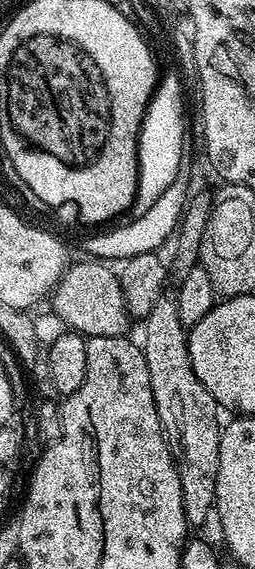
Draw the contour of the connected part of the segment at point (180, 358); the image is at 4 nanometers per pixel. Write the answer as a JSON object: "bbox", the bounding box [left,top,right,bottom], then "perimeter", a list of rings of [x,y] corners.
{"bbox":[142,291,222,526],"perimeter":[[[164,291],[153,305],[152,311],[144,319],[144,339],[142,338],[145,363],[148,364],[149,383],[152,385],[153,401],[156,403],[157,414],[160,415],[162,431],[170,448],[176,471],[180,475],[180,491],[184,495],[184,515],[187,526],[202,525],[211,520],[215,512],[216,471],[220,463],[220,439],[222,421],[218,419],[220,407],[210,391],[200,383],[192,370],[191,357],[188,355],[186,338],[188,331],[179,317],[177,296]]]}

